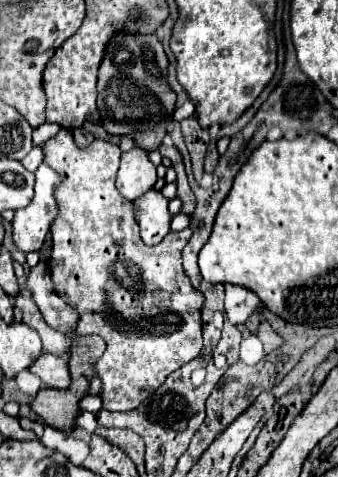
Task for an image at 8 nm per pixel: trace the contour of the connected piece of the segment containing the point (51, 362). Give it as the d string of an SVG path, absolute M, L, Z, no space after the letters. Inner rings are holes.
M40 354L36 364L28 368L32 374L36 374L44 386L50 388L68 388L70 386L70 372L68 372L68 360L58 354Z

